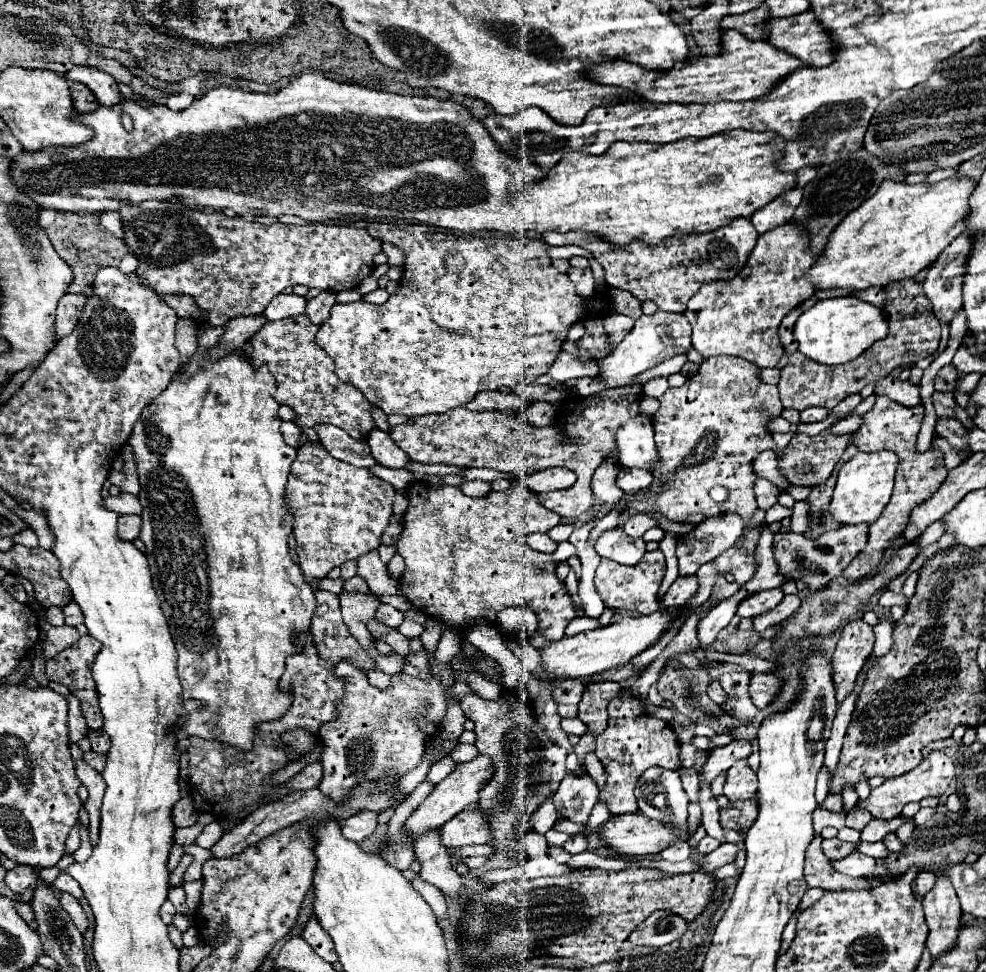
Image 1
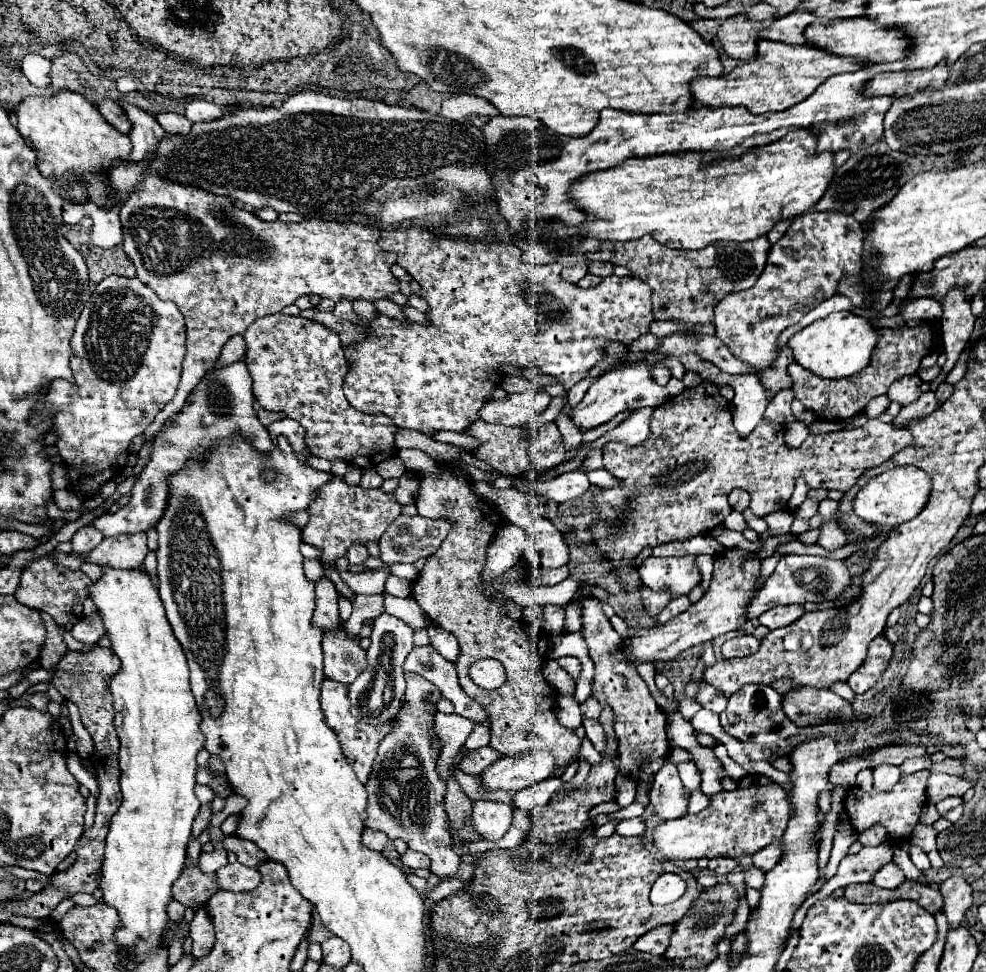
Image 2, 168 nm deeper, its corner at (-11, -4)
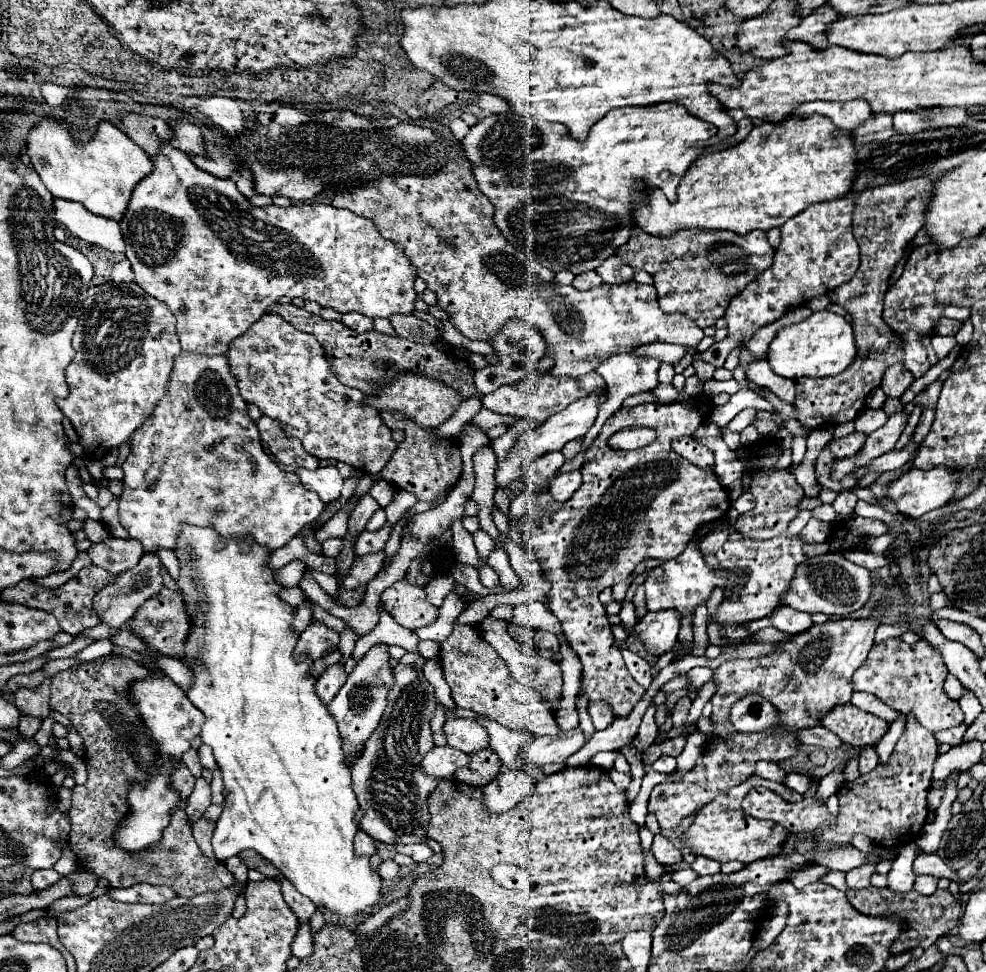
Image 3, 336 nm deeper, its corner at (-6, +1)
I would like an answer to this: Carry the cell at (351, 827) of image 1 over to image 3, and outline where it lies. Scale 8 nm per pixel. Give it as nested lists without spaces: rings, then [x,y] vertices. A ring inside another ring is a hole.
[[[362,829],[356,833],[356,837],[354,837],[354,851],[356,851],[356,855],[360,853],[360,855],[374,855],[376,853],[376,841],[368,835],[368,833],[364,833]]]

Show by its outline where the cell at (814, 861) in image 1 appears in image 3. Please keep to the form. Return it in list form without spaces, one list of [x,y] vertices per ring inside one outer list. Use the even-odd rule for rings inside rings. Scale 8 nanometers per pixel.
[[[866,887],[866,889],[848,889],[846,891],[848,901],[852,903],[852,907],[856,907],[860,913],[864,915],[902,915],[908,921],[908,931],[904,935],[900,935],[894,943],[892,943],[892,953],[906,953],[914,947],[926,947],[926,939],[930,943],[938,941],[940,935],[948,933],[950,929],[954,929],[960,921],[960,913],[962,913],[962,905],[950,895],[950,891],[942,891],[938,889],[932,895],[920,895],[916,891],[912,893],[892,893],[892,889],[884,887]]]

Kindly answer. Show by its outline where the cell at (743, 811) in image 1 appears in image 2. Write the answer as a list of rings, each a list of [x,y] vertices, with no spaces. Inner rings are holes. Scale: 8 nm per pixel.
[[[745,776],[733,792],[721,790],[711,796],[709,806],[699,814],[687,814],[679,820],[665,820],[653,830],[653,844],[671,860],[687,858],[737,858],[741,854],[755,854],[783,836],[791,802],[787,790],[765,776]]]

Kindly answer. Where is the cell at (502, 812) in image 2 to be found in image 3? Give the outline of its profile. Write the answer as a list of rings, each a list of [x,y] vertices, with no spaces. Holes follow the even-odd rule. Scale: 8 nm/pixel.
[[[506,769],[494,781],[482,787],[484,793],[482,803],[486,811],[502,815],[508,809],[512,809],[518,801],[532,795],[532,791],[534,791],[534,783],[526,771]]]

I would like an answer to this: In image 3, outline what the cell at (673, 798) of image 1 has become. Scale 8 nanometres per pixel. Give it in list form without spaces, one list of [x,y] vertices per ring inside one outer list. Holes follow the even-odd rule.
[[[662,755],[662,757],[658,757],[652,763],[652,769],[654,771],[660,771],[660,773],[672,773],[676,769],[676,759],[674,757],[668,757],[668,755]]]

